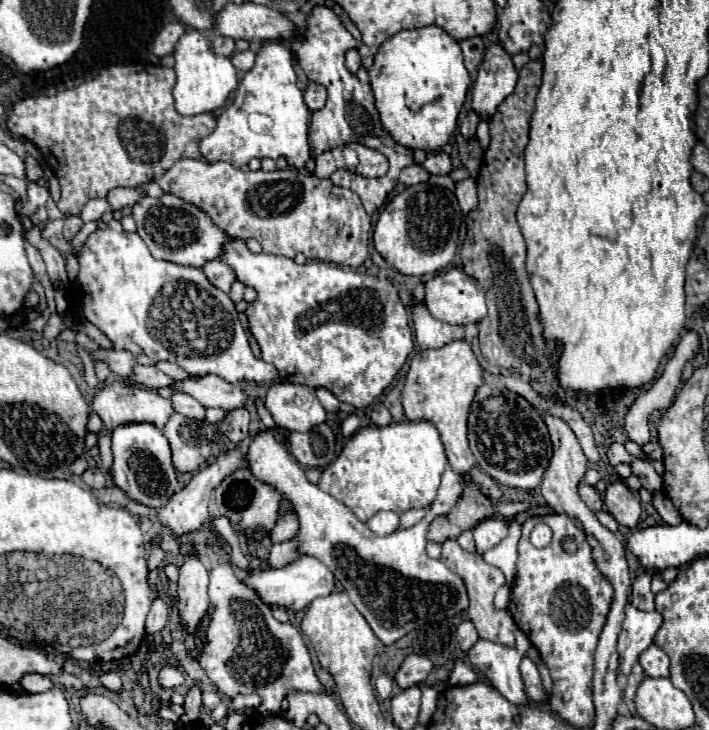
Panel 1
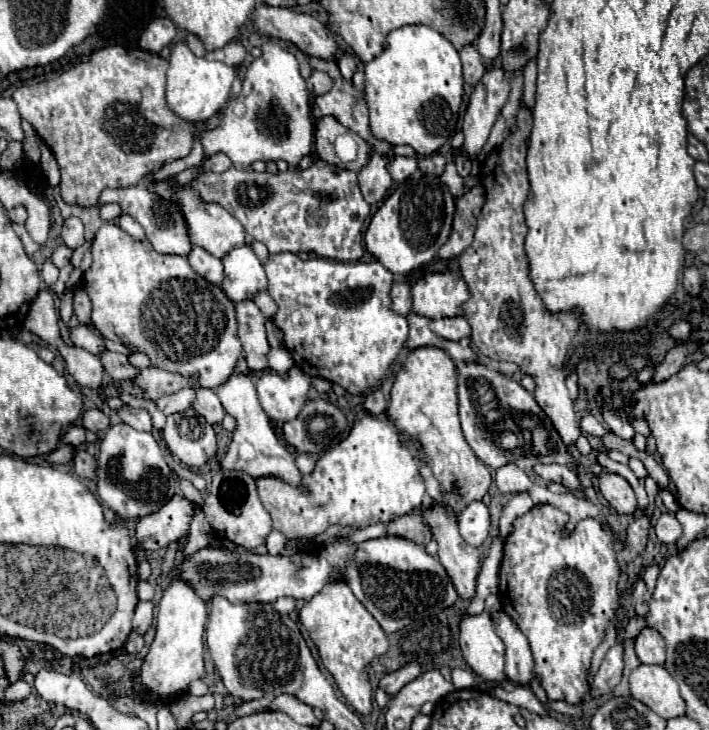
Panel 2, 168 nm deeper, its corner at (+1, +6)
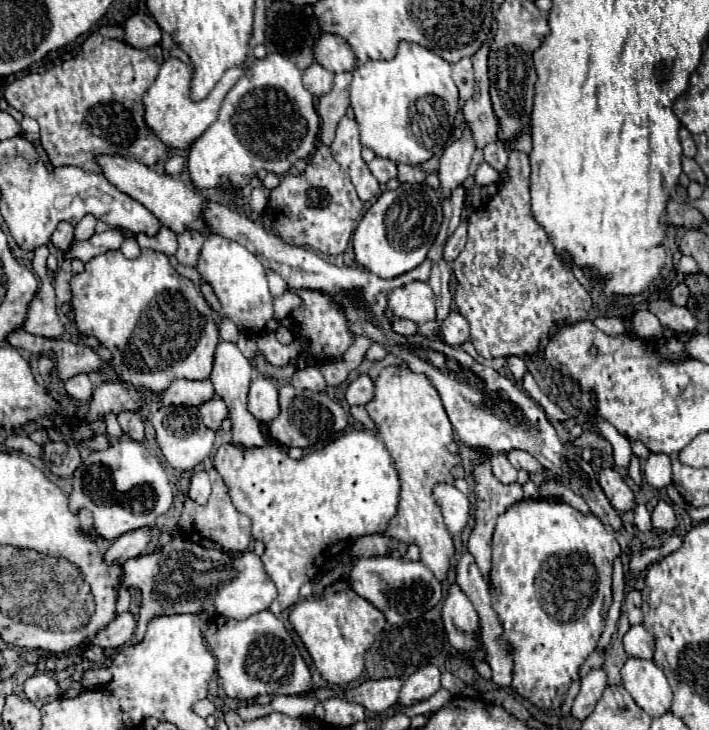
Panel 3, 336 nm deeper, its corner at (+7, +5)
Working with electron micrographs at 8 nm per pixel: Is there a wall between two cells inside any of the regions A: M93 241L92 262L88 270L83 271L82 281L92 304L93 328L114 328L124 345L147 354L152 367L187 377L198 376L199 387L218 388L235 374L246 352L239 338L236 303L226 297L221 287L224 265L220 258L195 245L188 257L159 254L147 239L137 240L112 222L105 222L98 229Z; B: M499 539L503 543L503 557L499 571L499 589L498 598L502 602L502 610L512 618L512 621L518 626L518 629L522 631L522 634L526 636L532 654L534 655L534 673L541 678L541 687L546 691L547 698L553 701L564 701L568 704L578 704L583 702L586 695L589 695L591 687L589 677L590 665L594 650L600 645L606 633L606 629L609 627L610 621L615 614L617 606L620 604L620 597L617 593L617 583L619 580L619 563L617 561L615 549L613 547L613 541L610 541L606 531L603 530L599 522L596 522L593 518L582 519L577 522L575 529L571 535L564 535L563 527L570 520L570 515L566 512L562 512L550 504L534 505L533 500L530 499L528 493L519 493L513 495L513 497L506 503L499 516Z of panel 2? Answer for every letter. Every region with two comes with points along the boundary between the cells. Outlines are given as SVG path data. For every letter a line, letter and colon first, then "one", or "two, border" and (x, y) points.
A: two, border (188, 257), (189, 265), (198, 274), (220, 287)
B: two, border (534, 507), (523, 513), (513, 522), (513, 529), (504, 543)

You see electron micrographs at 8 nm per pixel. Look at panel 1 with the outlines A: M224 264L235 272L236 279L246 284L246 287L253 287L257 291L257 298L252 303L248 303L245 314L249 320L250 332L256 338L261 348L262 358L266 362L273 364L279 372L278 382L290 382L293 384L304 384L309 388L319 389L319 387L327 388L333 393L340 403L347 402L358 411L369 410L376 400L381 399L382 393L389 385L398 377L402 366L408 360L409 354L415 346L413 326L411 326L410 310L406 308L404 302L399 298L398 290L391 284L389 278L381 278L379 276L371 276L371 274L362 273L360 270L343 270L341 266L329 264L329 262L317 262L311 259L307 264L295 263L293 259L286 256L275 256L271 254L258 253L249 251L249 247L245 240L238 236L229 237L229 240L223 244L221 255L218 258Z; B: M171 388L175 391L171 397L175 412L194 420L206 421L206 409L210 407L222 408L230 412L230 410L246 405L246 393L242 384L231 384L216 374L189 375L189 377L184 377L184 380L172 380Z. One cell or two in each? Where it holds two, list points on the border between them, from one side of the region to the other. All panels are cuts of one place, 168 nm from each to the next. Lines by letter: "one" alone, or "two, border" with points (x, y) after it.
A: one
B: two, border (175, 392), (194, 397), (205, 409)

